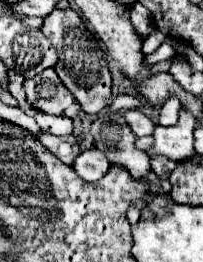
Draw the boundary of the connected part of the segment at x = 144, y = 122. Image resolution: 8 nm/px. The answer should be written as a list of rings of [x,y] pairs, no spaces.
[[[127,110],[123,118],[135,136],[151,136],[155,130],[155,124],[139,110]]]

